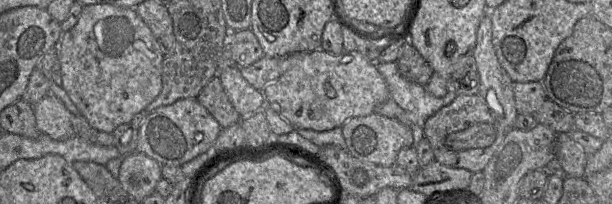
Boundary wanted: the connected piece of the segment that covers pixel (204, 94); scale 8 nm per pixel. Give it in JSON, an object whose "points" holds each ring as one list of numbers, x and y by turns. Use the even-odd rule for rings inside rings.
{"points":[[218,76,213,77,203,87,196,99,217,120,222,129,239,123,242,119,231,104]]}

